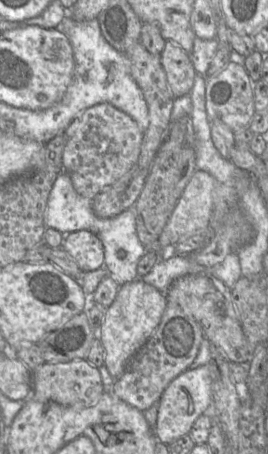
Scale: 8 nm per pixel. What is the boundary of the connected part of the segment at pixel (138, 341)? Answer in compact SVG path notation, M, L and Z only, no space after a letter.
M141 279L120 286L113 303L107 308L98 338L104 348L104 365L114 379L127 368L131 358L147 342L159 325L168 300L165 294Z

